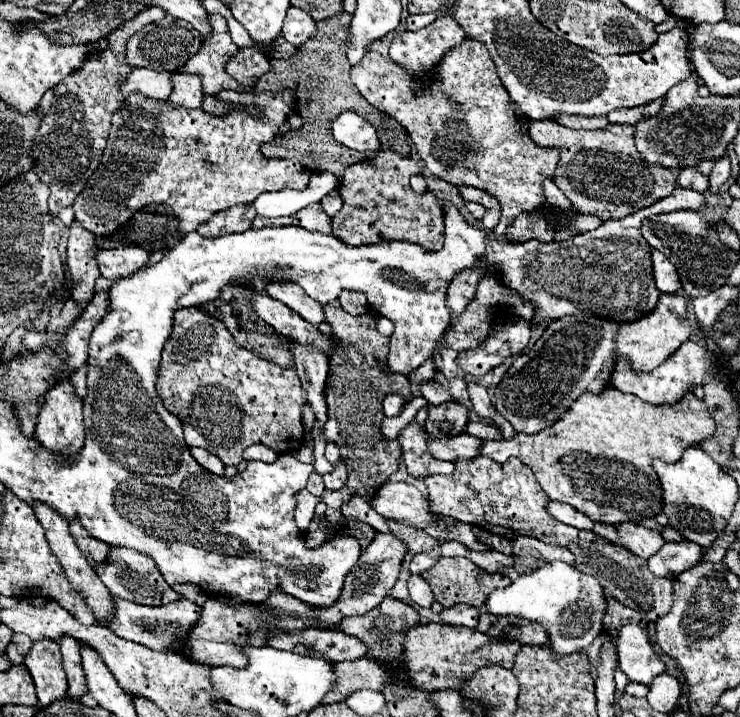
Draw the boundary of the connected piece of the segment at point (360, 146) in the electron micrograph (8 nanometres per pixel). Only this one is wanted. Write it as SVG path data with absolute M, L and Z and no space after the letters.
M344 111L340 113L340 117L334 119L332 135L340 145L352 151L364 152L380 149L376 129L354 111Z

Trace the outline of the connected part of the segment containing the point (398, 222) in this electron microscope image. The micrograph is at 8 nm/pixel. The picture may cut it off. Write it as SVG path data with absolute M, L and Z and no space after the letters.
M378 151L372 159L350 165L340 179L342 209L332 217L332 235L346 245L374 245L382 241L410 241L428 251L444 245L444 211L432 191L422 195L410 187L410 177L422 173L412 157Z

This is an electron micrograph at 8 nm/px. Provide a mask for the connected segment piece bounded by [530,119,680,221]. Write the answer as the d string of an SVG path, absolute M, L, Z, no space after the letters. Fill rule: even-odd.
M552 119L530 121L530 137L536 145L562 149L562 157L560 157L556 175L554 175L554 183L558 185L558 189L572 201L572 205L578 213L590 213L604 221L622 219L638 209L644 209L656 201L668 197L668 193L672 193L672 189L676 187L680 169L668 169L668 167L644 161L644 157L638 153L636 145L634 145L634 135L636 135L636 127L632 127L632 125L608 125L606 129L600 129L600 131L574 131L574 129L558 125Z

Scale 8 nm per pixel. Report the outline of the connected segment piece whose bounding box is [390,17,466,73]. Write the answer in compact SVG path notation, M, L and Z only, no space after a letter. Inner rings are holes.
M442 17L418 31L398 31L390 45L390 57L410 73L424 73L464 37L464 29L452 17Z

